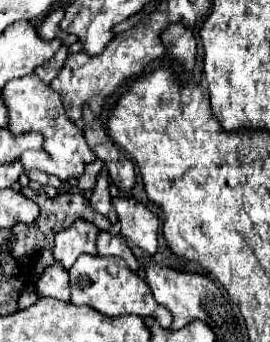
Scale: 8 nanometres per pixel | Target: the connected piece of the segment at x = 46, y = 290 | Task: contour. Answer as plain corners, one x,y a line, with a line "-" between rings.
54,262
52,266
44,268
44,272
38,278
36,290
40,296
52,296
56,300
68,302
70,300
70,286
68,286
68,272
62,270
62,266
56,266
58,262

